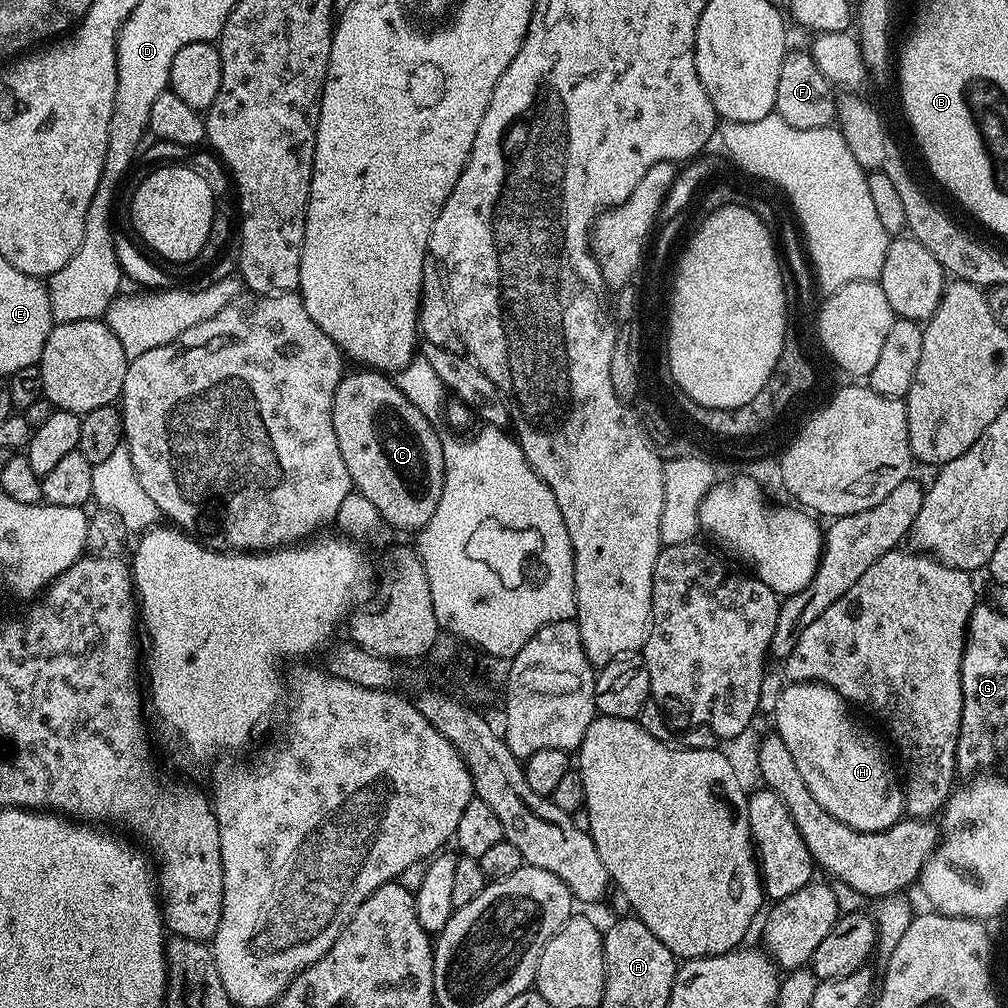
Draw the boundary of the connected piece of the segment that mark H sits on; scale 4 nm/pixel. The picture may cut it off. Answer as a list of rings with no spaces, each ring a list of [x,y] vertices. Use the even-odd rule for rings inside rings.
[[[799,682],[785,685],[776,700],[774,732],[786,742],[818,806],[854,830],[881,832],[897,824],[906,812],[904,790],[879,738],[852,717],[848,701],[832,688]]]

